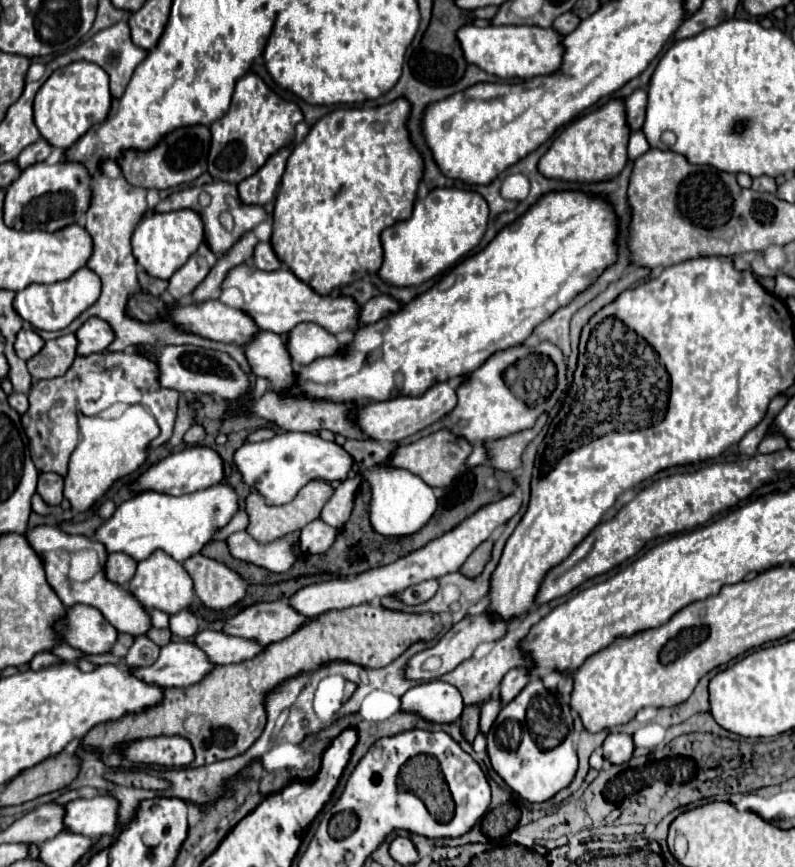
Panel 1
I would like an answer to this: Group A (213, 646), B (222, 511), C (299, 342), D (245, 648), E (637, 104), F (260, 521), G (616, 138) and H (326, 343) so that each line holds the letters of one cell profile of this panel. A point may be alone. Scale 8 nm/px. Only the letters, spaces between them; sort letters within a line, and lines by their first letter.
A D
B
C H
E
F
G

